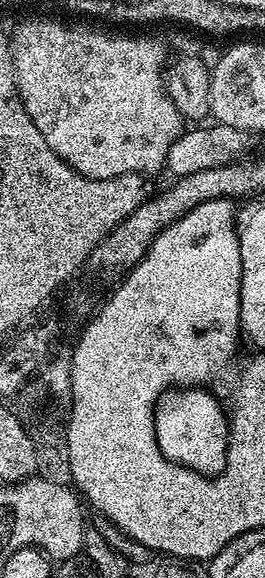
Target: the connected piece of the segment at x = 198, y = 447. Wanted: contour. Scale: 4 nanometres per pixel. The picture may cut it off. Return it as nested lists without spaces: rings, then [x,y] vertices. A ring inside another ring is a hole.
[[[203,386],[168,390],[155,406],[155,441],[167,460],[212,477],[223,471],[227,461],[229,416],[218,396]]]

